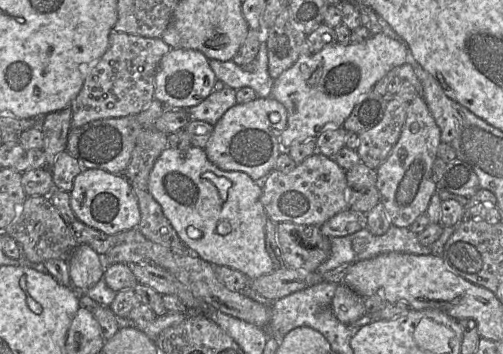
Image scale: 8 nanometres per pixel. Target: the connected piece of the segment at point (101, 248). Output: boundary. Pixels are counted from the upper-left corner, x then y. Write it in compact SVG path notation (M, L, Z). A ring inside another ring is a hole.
M78 219L71 223L70 227L79 245L87 244L101 256L105 256L111 248L118 244L146 240L146 237L139 231L138 228L107 235L84 224Z

